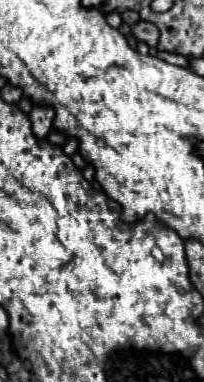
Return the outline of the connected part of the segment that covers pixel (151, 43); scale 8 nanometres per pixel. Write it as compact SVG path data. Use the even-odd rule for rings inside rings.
M138 21L132 25L132 35L136 37L136 41L140 43L146 43L148 47L156 47L156 41L158 41L158 29L156 25L148 23L148 21Z

